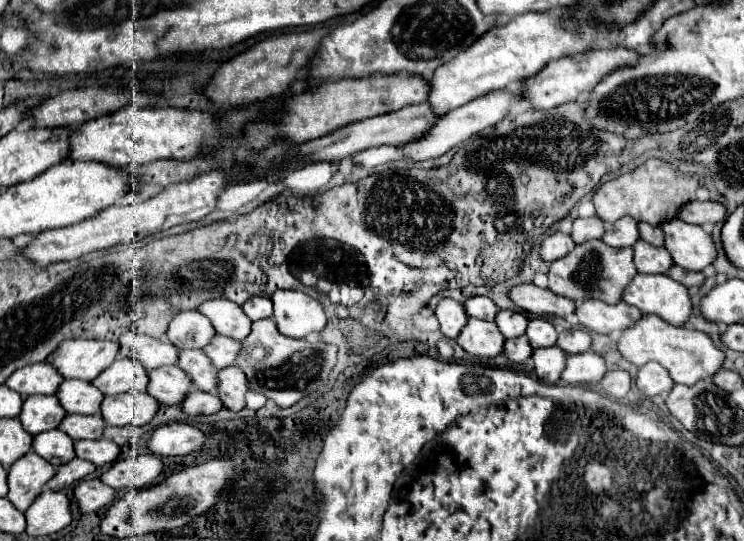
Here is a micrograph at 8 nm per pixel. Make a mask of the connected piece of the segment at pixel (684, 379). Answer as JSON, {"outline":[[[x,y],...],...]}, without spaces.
{"outline":[[[646,315],[638,323],[628,327],[618,341],[618,351],[622,353],[622,357],[638,367],[646,365],[648,361],[658,361],[662,367],[668,369],[674,383],[684,385],[694,385],[706,377],[716,375],[724,363],[724,351],[714,345],[710,335],[688,327],[668,325],[662,317],[656,315]]]}

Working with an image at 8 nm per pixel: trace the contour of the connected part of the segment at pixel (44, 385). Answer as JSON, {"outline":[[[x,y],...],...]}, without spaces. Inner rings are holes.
{"outline":[[[44,361],[44,363],[26,365],[24,369],[18,369],[16,373],[12,373],[6,385],[10,389],[16,389],[22,397],[28,397],[36,393],[54,395],[56,389],[60,387],[60,381],[64,381],[64,377],[60,377],[60,373],[56,373],[52,365]]]}

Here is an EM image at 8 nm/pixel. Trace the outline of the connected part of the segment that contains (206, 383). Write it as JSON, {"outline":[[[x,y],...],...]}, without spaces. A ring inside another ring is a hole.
{"outline":[[[182,349],[178,367],[182,367],[190,375],[192,383],[200,391],[216,391],[216,367],[212,365],[212,361],[208,361],[208,355],[202,349]]]}

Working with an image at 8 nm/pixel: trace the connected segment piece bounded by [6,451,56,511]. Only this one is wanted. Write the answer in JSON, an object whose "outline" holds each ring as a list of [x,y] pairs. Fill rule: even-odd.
{"outline":[[[28,451],[8,469],[8,499],[14,503],[16,509],[26,511],[28,505],[42,493],[44,485],[54,477],[54,467],[48,465],[42,457]]]}

